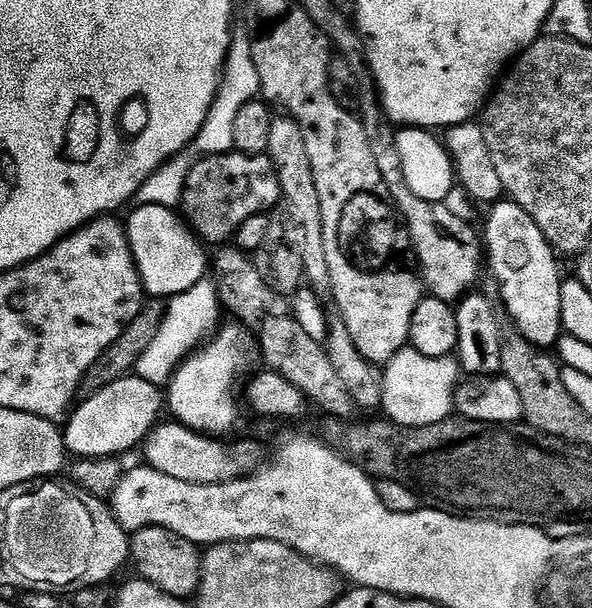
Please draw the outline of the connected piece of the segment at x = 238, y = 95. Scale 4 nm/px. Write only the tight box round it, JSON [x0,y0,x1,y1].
[135,35,260,209]

